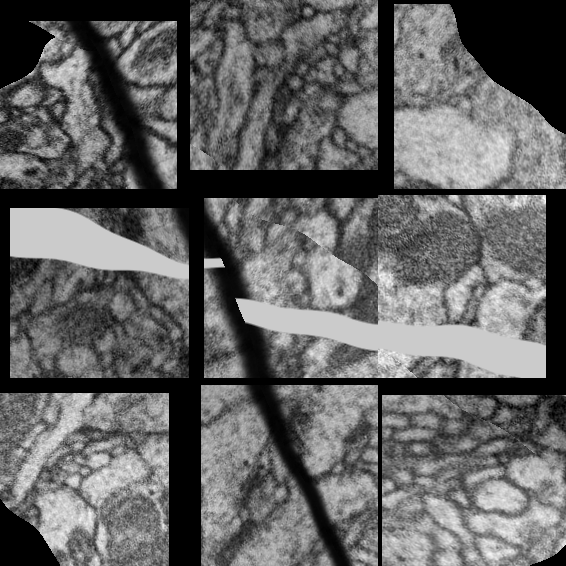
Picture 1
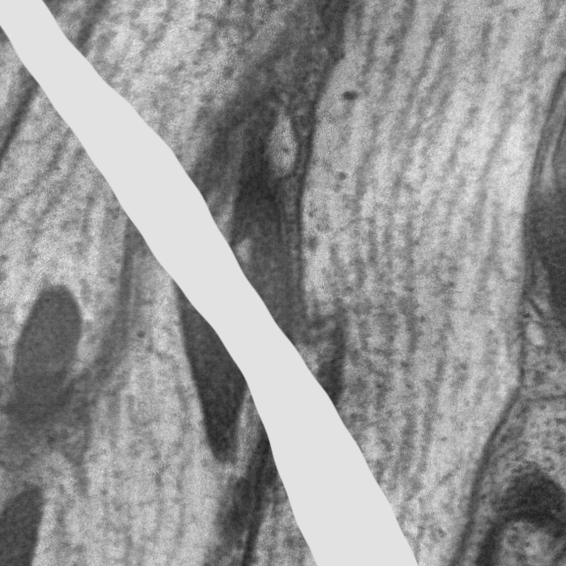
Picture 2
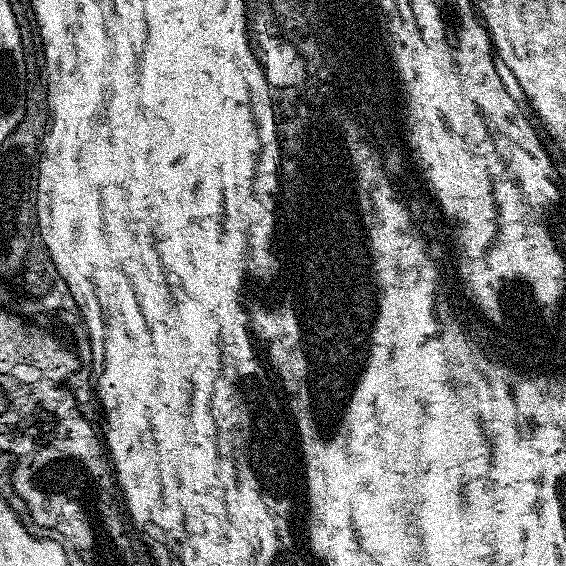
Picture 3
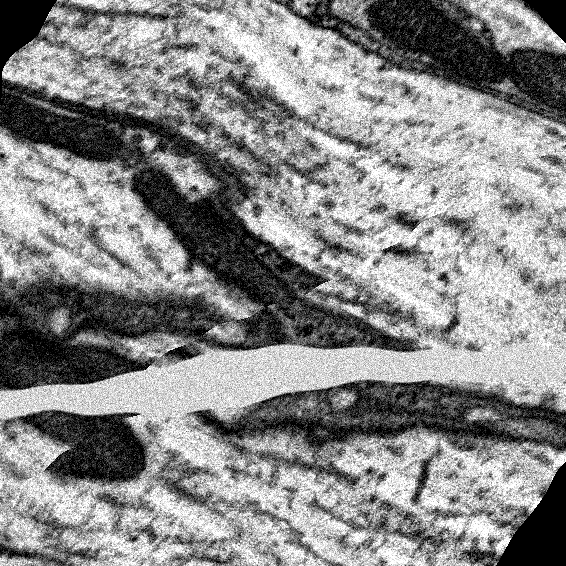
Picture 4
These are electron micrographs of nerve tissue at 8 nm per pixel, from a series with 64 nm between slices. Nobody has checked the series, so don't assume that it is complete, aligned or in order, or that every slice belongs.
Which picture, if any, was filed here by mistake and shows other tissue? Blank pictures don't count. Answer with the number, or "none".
1

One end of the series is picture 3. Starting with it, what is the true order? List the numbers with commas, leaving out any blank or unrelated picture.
3, 2, 4

